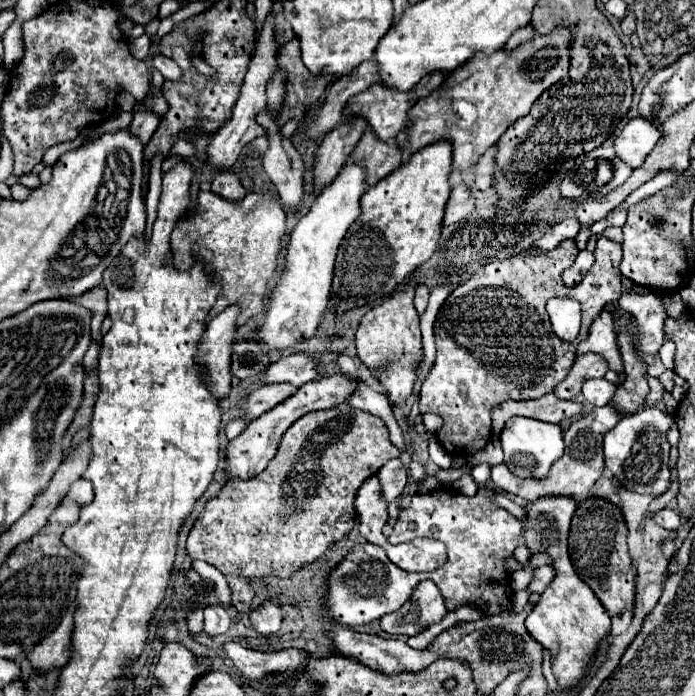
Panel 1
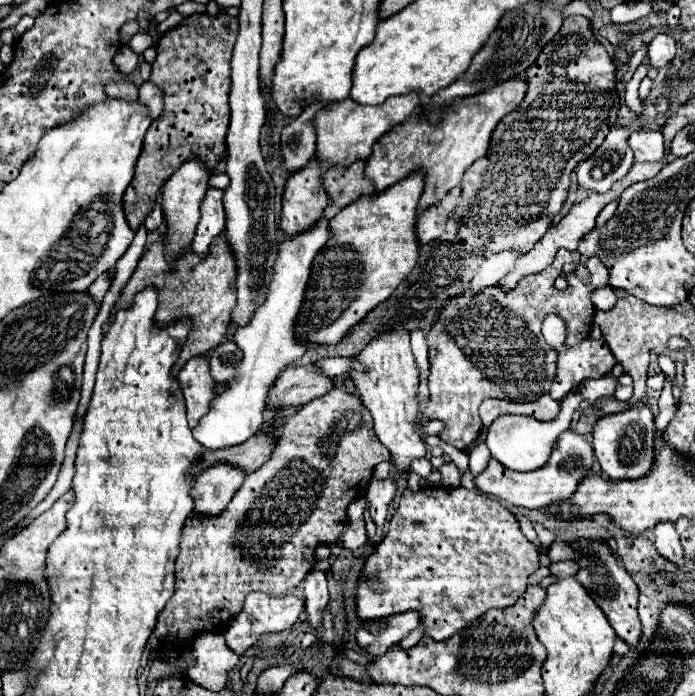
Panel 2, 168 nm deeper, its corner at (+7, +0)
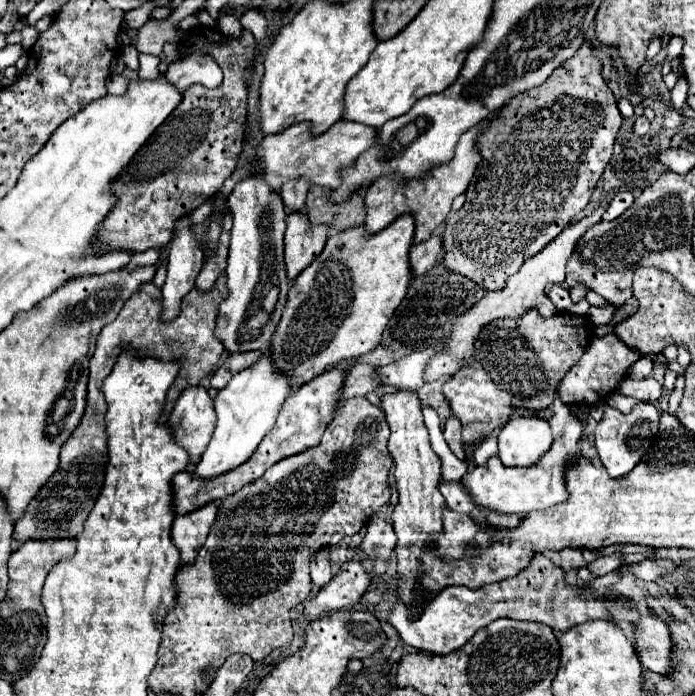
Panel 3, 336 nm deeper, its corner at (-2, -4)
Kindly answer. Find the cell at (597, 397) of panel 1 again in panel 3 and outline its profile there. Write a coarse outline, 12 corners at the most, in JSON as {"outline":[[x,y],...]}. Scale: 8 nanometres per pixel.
{"outline":[[627,377],[619,393],[639,401],[657,401],[663,385],[653,377]]}

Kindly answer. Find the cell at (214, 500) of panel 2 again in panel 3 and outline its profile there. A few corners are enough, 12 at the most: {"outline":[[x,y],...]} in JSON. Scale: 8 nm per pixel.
{"outline":[[219,503],[173,521],[171,539],[181,565],[205,545]]}

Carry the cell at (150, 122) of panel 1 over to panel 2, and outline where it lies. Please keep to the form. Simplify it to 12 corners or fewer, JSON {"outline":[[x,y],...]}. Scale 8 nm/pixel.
{"outline":[[144,81],[140,101],[156,119],[162,113],[162,91]]}

